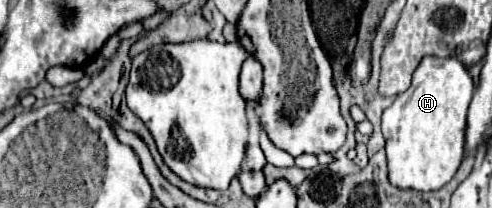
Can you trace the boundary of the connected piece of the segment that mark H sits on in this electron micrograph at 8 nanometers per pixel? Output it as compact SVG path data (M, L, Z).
M425 56L419 68L413 74L413 82L409 90L399 94L395 102L383 112L381 130L385 136L387 150L387 166L389 166L389 182L401 190L419 190L431 192L443 188L457 172L463 160L463 136L465 136L465 116L473 96L473 80L467 68L457 58L437 58Z

